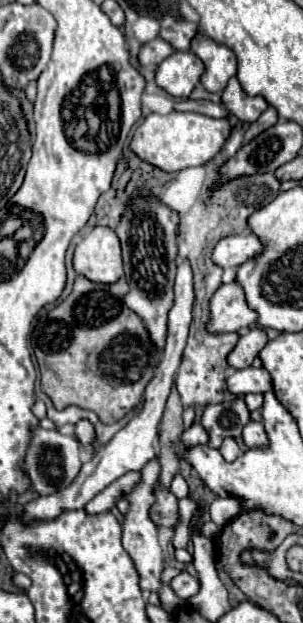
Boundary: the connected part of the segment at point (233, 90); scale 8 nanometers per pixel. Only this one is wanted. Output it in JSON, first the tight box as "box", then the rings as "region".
{"box":[221,76,269,124],"region":[[[235,76],[229,80],[227,88],[223,90],[221,100],[233,116],[237,116],[241,122],[249,122],[249,124],[255,122],[261,116],[261,112],[269,106],[265,102],[265,98],[261,98],[261,96],[247,96]]]}

